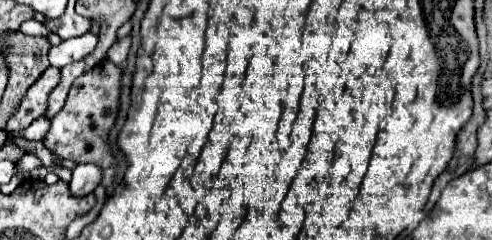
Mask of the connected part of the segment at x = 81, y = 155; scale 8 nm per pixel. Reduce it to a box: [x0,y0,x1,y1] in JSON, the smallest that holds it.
[42,62,120,168]

